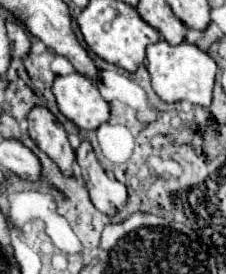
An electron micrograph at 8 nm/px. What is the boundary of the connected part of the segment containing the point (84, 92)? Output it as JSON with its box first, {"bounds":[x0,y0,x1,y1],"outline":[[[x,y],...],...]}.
{"bounds":[52,73,110,129],"outline":[[[70,73],[70,75],[64,75],[64,77],[56,77],[54,85],[52,85],[52,93],[56,97],[60,113],[68,121],[72,121],[78,129],[98,129],[110,117],[110,105],[102,99],[98,87],[88,77],[84,77],[80,73]]]}

